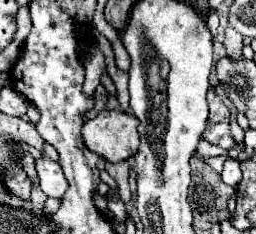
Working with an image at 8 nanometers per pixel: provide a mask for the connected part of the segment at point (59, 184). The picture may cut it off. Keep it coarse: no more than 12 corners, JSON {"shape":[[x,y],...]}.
{"shape":[[34,159],[40,189],[62,199],[68,183],[56,161]]}

